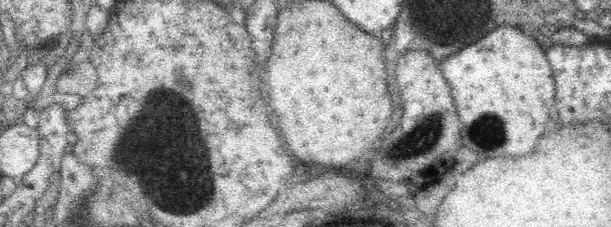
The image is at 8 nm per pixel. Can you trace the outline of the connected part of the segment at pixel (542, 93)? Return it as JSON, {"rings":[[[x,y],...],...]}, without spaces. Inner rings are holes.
{"rings":[[[500,26],[476,44],[446,58],[440,70],[452,88],[458,116],[462,120],[462,142],[466,148],[484,159],[494,156],[524,156],[534,150],[538,138],[544,134],[546,122],[550,118],[550,108],[554,106],[555,84],[546,54],[534,38],[524,36],[519,28]]]}

